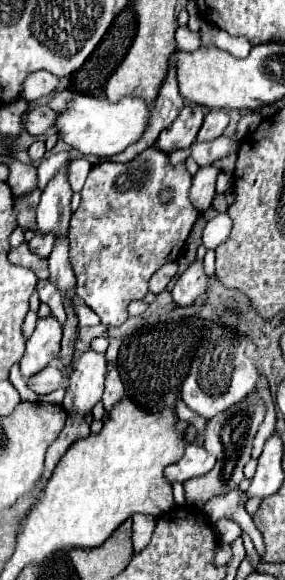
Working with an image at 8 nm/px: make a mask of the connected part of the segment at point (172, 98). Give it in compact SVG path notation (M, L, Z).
M172 55L170 67L168 67L168 75L166 75L166 79L164 79L164 83L162 83L162 87L160 87L160 93L158 93L158 97L156 97L156 101L154 101L152 119L150 119L148 129L144 131L142 139L140 139L138 143L130 145L126 151L122 151L122 153L118 153L118 155L114 155L114 157L108 157L108 161L127 163L130 159L134 159L136 155L140 155L144 149L150 149L150 147L156 143L160 131L166 129L166 127L178 117L180 109L184 107L184 97L180 95L178 85L176 85L176 71L174 71L174 65L176 65L176 57Z

